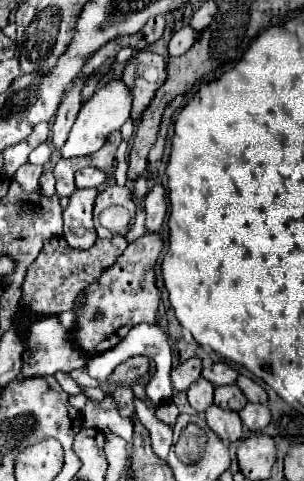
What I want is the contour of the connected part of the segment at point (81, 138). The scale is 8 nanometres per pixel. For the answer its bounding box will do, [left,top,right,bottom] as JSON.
[61,80,131,158]

